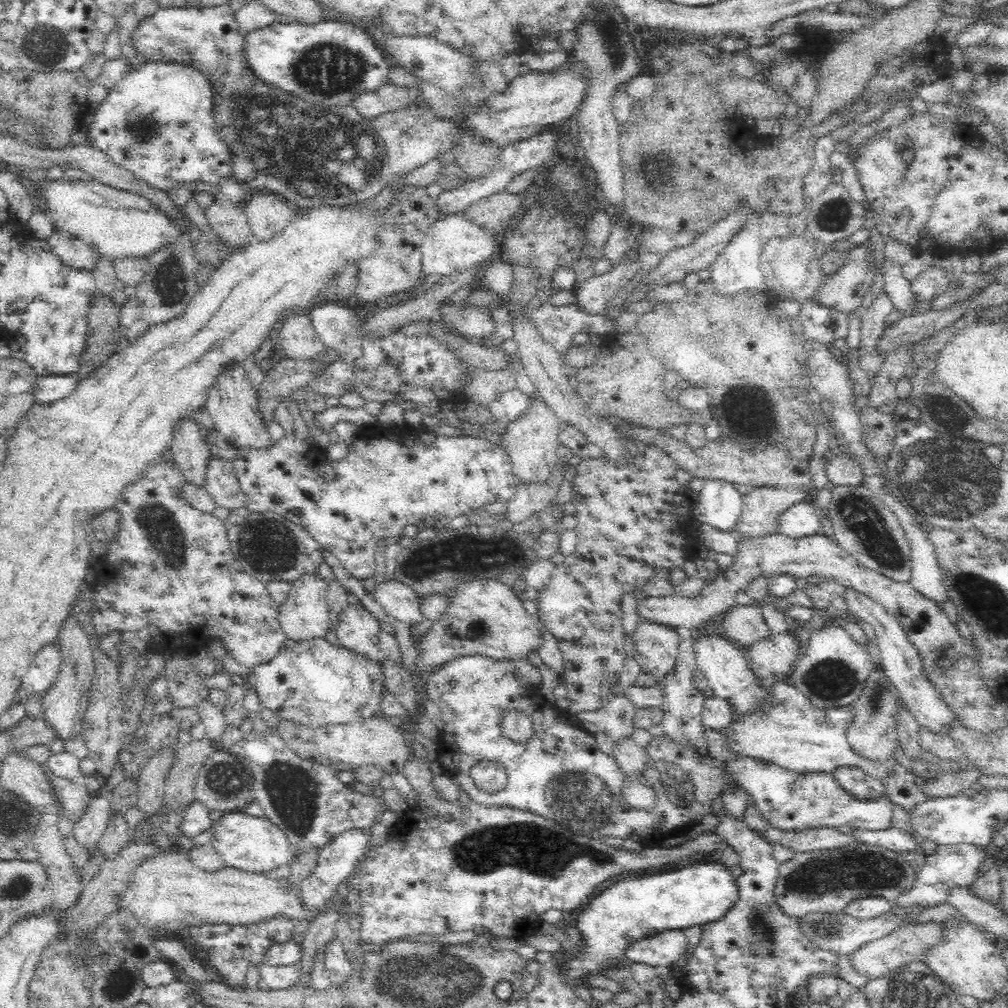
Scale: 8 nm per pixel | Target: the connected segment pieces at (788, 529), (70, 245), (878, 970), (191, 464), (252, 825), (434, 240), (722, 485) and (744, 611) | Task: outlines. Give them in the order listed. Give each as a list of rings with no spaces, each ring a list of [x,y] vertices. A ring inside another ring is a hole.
[[[810,501],[790,506],[780,520],[780,532],[794,539],[819,535],[821,529],[819,511]]]
[[[53,230],[52,236],[47,241],[56,257],[62,262],[63,266],[76,270],[92,273],[98,265],[100,256],[97,252],[81,242],[69,238],[65,232]]]
[[[908,922],[898,926],[887,936],[864,944],[851,955],[850,960],[856,973],[863,974],[869,981],[878,980],[878,978],[884,978],[884,976],[891,977],[897,971],[904,969],[910,973],[934,975],[923,960],[926,958],[926,948],[938,944],[940,936],[942,936],[940,935],[940,924],[919,923],[912,925]]]
[[[182,420],[182,426],[174,430],[172,442],[170,449],[184,481],[194,487],[205,489],[209,461],[211,456],[214,456],[205,431],[194,420]]]
[[[254,808],[225,813],[210,827],[210,846],[221,856],[227,867],[244,872],[264,873],[292,862],[289,844],[282,830],[274,826]]]
[[[456,213],[439,219],[428,228],[421,242],[422,271],[426,275],[436,274],[441,277],[464,271],[474,279],[477,266],[492,260],[492,254],[497,245],[496,237],[492,231],[479,227],[464,213]]]
[[[706,480],[696,496],[696,521],[720,532],[734,533],[741,520],[742,488],[724,480]]]
[[[760,605],[734,606],[718,621],[718,629],[739,647],[749,651],[752,644],[771,637],[770,627],[762,615]]]

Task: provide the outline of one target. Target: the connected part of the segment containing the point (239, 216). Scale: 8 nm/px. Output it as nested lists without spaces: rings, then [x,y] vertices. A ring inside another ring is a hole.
[[[221,199],[208,206],[204,214],[216,235],[230,248],[246,246],[255,240],[242,205]]]

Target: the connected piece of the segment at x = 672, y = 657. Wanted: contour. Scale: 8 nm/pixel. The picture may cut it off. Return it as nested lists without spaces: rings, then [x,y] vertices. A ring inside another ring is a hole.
[[[638,621],[632,636],[633,657],[640,671],[650,673],[659,684],[674,670],[678,658],[679,636],[675,629]]]

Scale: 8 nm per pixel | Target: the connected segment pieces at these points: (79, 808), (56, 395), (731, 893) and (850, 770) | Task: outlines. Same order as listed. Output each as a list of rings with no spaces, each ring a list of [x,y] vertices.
[[[49,771],[46,775],[63,813],[82,816],[87,810],[91,795],[84,782],[62,778]]]
[[[74,373],[40,377],[33,388],[33,402],[48,405],[58,400],[64,400],[77,384],[78,378]]]
[[[698,862],[697,864],[688,864],[677,870],[669,872],[650,874],[650,876],[632,876],[615,882],[595,896],[589,904],[578,914],[576,918],[577,928],[581,937],[585,941],[584,948],[579,948],[578,952],[572,956],[562,954],[553,963],[554,971],[562,975],[563,980],[572,987],[572,984],[580,986],[582,981],[576,981],[581,974],[592,974],[593,978],[602,975],[602,968],[621,967],[627,964],[624,958],[624,949],[628,948],[632,942],[644,940],[656,936],[658,933],[670,930],[684,930],[697,925],[706,925],[710,921],[722,918],[735,900],[738,900],[738,885],[732,878],[732,872],[722,863],[716,862]]]
[[[842,766],[834,772],[834,777],[846,794],[857,802],[888,798],[884,784],[858,767]]]

